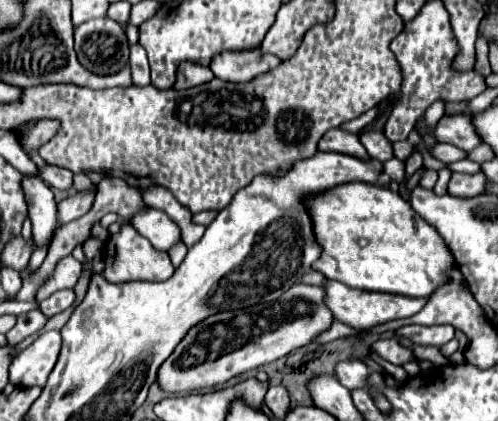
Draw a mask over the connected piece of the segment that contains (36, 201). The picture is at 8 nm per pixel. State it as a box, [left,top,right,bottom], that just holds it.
[23,178,57,248]

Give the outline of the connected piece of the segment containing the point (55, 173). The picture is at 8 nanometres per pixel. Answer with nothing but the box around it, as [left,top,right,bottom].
[39,165,74,190]

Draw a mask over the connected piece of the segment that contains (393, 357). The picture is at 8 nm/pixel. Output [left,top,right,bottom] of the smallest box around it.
[373,338,415,366]

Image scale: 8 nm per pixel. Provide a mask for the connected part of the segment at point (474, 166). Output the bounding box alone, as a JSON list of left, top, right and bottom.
[449,160,481,174]

